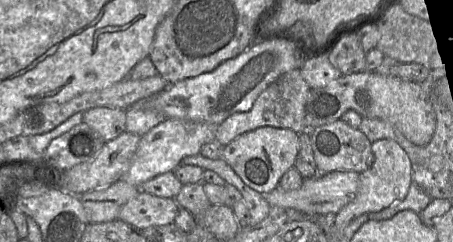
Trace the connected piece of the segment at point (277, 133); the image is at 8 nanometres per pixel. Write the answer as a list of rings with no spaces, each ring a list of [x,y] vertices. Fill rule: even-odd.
[[[263,126],[237,136],[221,154],[224,160],[248,187],[266,194],[279,186],[281,177],[294,167],[299,152],[299,133],[273,126]]]

